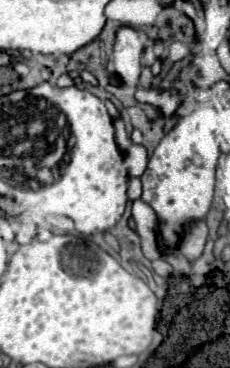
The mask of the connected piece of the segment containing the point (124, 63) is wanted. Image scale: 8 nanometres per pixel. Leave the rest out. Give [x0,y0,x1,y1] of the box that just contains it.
[114,28,142,70]

